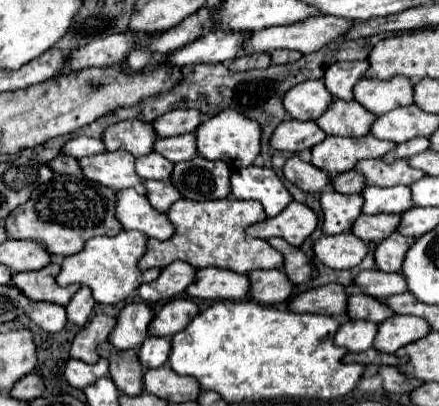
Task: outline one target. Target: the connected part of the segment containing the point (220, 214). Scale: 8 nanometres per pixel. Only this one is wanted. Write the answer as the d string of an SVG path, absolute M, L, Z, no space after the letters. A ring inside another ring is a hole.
M181 198L171 204L167 218L175 226L175 234L165 240L149 240L143 258L139 260L139 268L165 268L173 260L183 260L193 268L207 268L217 266L225 270L233 270L237 274L247 274L251 270L274 269L283 264L283 256L273 250L265 240L249 238L245 228L265 220L263 206L257 202L241 202L235 198L223 198L213 202L195 202Z

